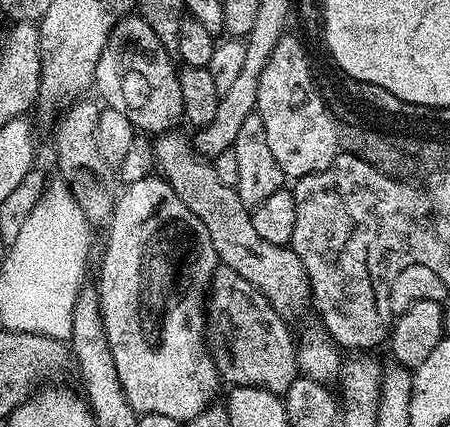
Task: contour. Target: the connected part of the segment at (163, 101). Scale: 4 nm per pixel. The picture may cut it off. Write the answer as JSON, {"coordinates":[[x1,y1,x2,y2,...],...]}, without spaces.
{"coordinates":[[137,16,122,18,112,28,104,52,96,64,94,86,97,97,109,109,128,116,139,131,150,136,157,136,175,129,177,122,183,121,182,97,180,96,179,67,174,66,175,59,156,40,156,32,148,28,144,19]]}

